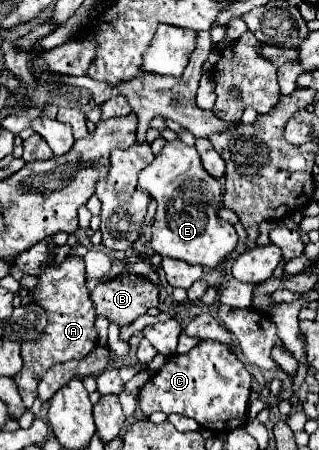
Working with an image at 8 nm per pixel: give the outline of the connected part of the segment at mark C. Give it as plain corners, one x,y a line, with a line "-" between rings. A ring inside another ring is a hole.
202,340
186,354
174,354
168,362
142,386
140,408
144,416
156,410
166,414
182,414
194,418
202,428
212,432
228,432
242,426
250,398
252,376
236,354
218,340

